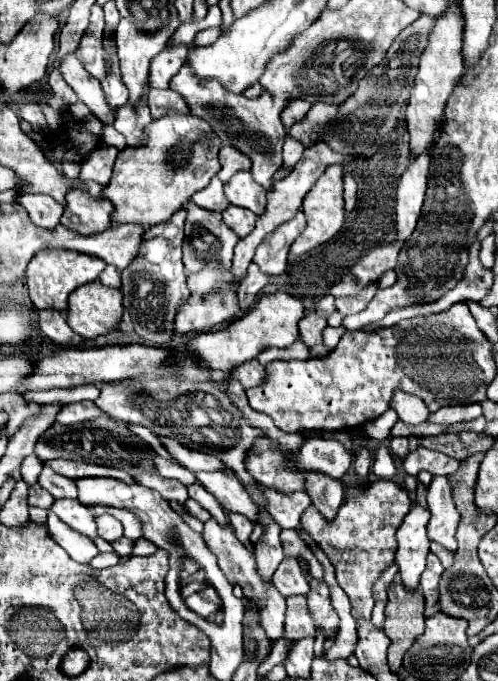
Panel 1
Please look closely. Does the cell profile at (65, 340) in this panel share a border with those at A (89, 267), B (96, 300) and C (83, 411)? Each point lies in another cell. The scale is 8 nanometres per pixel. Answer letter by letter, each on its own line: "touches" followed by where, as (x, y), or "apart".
A: touches (52, 308)
B: touches (71, 327)
C: apart

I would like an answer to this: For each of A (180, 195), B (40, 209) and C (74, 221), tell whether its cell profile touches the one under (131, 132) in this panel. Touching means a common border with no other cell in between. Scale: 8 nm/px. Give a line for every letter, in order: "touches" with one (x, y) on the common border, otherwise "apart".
A: touches (146, 138)
B: apart
C: apart

